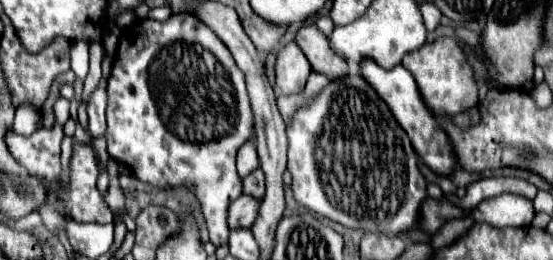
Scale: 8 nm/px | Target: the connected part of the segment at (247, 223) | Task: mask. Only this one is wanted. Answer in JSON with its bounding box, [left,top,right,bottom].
[229,194,261,228]

